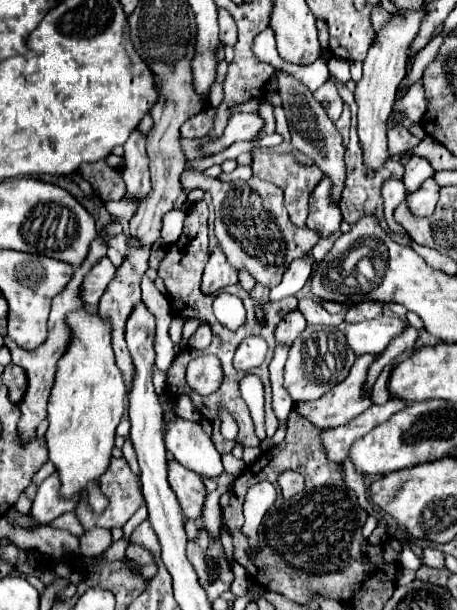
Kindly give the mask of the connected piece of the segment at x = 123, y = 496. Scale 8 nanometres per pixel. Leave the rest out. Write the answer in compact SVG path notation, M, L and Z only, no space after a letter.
M123 457L111 459L109 471L101 477L101 489L109 497L109 507L101 515L93 517L85 501L77 505L77 517L85 529L123 527L129 521L129 517L141 505L145 505L139 475L131 471L129 463Z

